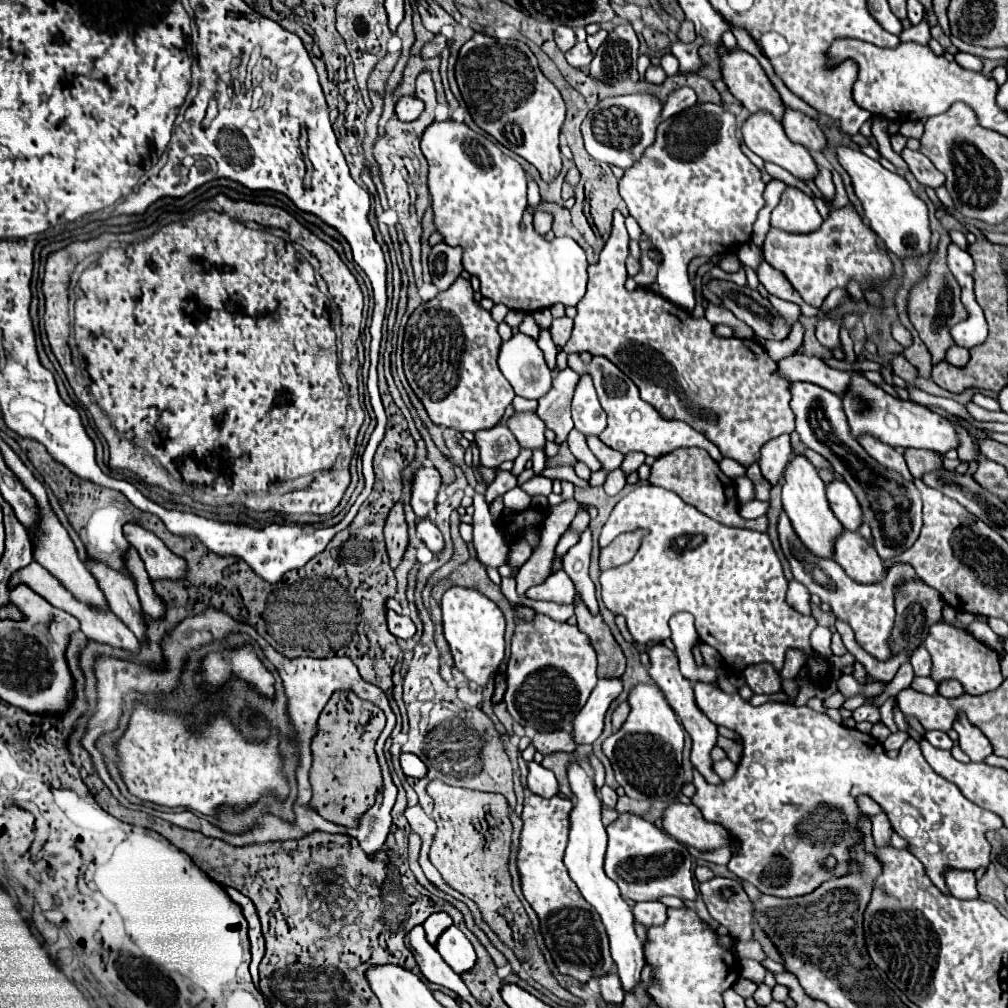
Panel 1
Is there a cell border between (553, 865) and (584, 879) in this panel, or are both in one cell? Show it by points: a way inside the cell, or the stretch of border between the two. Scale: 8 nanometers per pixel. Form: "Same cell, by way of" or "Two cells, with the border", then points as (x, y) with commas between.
Two cells, with the border (568, 842), (564, 855), (565, 866), (569, 871), (571, 880), (573, 880), (579, 892), (581, 892), (581, 896), (593, 906)

